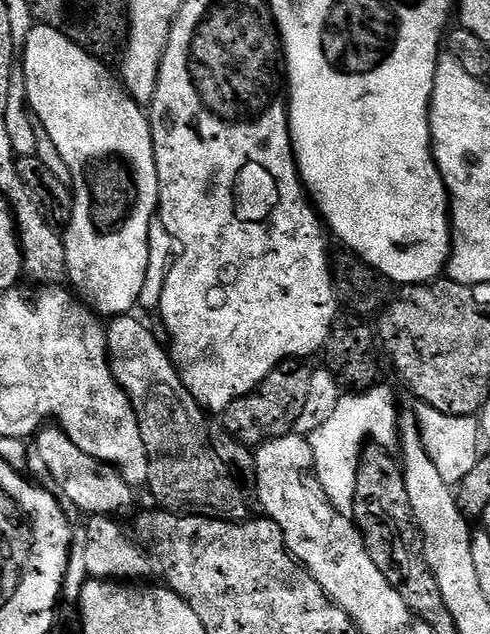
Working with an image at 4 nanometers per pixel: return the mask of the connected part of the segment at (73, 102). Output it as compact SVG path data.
M33 25L22 40L22 62L23 58L28 109L38 125L46 128L46 136L54 140L54 148L58 148L58 156L62 156L70 179L72 219L62 234L67 281L72 281L71 289L97 315L131 315L142 296L142 284L146 284L150 224L157 217L160 205L158 168L152 170L156 157L149 115L141 103L129 96L121 79L113 71L112 75L99 57L76 44L63 29Z

